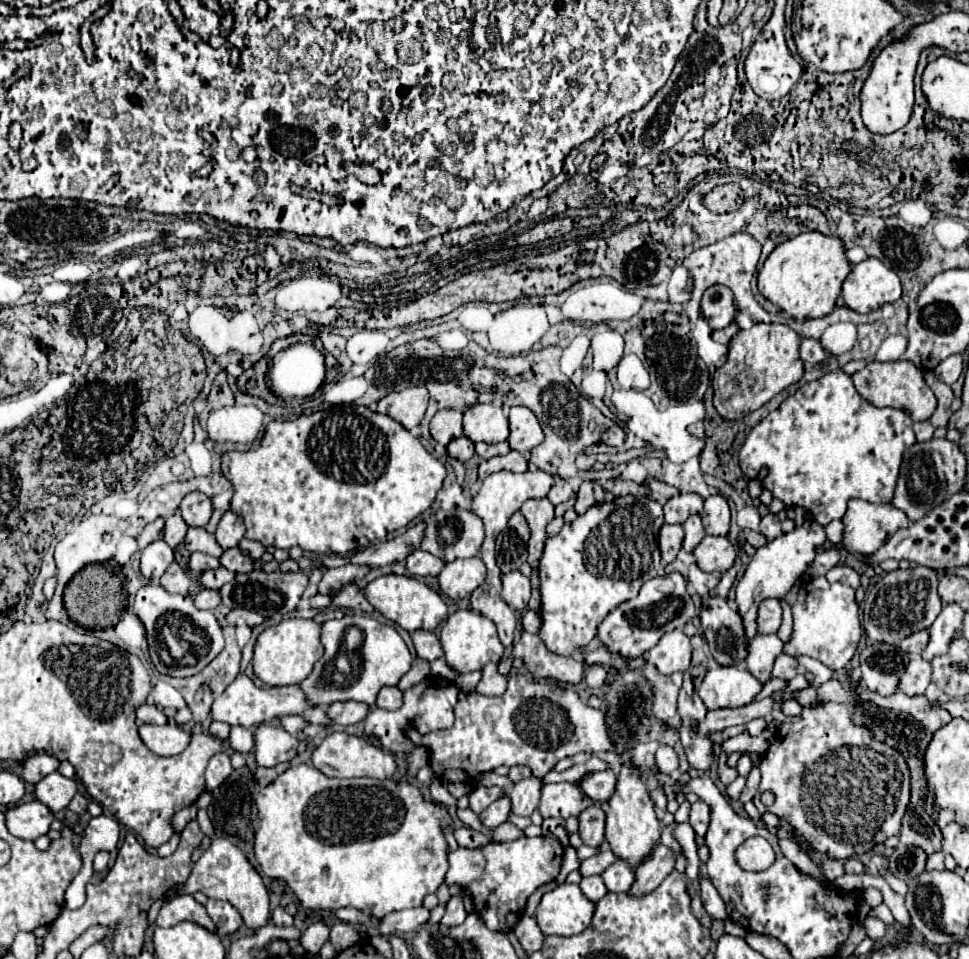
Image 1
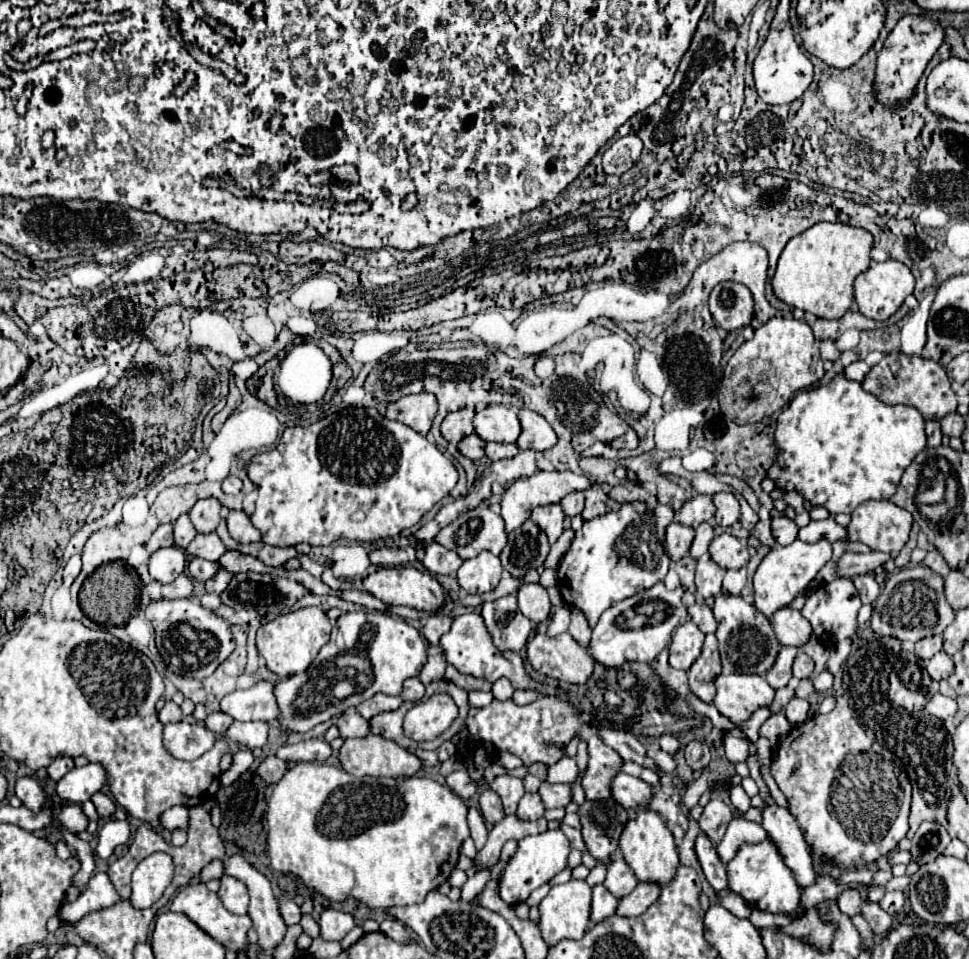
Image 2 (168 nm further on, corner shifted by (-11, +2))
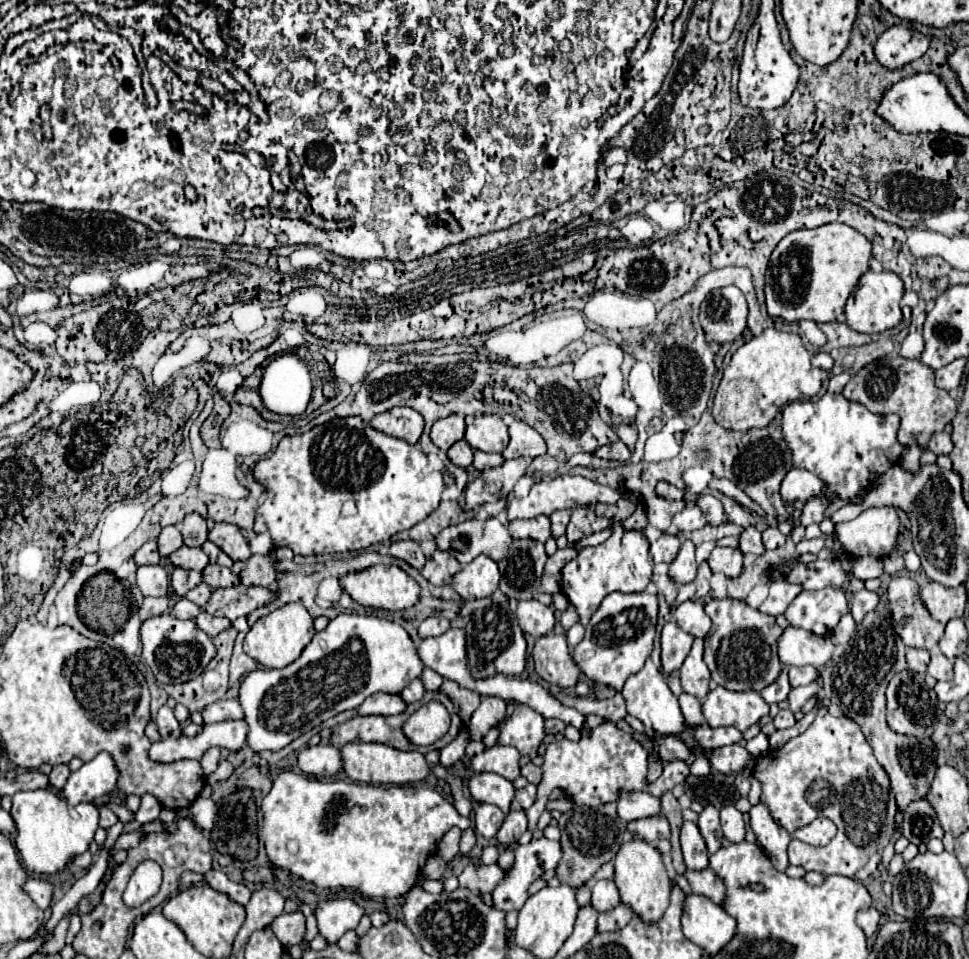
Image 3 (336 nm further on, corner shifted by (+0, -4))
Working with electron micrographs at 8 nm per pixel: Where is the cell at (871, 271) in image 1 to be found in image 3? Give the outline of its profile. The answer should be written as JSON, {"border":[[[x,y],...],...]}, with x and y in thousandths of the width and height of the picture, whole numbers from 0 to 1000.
{"border":[[[896,282],[888,290],[881,307],[875,311],[875,317],[871,323],[873,338],[883,346],[894,346],[894,348],[906,348],[906,346],[923,342],[931,334],[931,323],[929,323],[931,307],[933,307],[933,296],[927,286],[923,286],[923,284],[904,286],[900,282]]]}

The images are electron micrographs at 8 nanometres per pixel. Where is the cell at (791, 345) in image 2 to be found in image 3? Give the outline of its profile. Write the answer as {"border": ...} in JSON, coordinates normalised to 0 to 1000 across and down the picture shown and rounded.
{"border":[[[793,342],[784,350],[778,350],[760,365],[753,382],[747,386],[743,405],[737,413],[737,438],[745,446],[772,450],[774,446],[793,444],[807,423],[842,413],[848,405],[848,386],[840,384],[836,373],[824,348]]]}

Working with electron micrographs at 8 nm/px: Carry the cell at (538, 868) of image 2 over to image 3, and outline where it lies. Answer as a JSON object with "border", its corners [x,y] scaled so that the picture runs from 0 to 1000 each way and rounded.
{"border":[[[566,874],[547,876],[543,882],[533,882],[533,899],[522,916],[508,928],[512,949],[537,949],[545,938],[545,924],[559,909],[572,907],[580,895],[578,880]]]}

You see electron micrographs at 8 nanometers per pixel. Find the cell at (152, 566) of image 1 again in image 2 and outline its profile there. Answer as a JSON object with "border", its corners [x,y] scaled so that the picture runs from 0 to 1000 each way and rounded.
{"border":[[[183,569],[164,571],[156,578],[154,599],[166,609],[179,607],[191,594],[191,574]]]}

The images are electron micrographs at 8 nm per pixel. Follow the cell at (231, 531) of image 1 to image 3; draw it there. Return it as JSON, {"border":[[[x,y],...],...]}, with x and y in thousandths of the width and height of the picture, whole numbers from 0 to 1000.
{"border":[[[225,544],[215,555],[215,563],[221,565],[229,576],[233,576],[241,586],[244,584],[256,584],[256,580],[260,580],[256,563],[250,559],[248,551],[241,548],[241,546]]]}

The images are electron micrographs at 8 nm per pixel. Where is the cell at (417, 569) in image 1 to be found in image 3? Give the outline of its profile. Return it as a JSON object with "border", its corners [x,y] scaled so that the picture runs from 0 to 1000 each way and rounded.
{"border":[[[450,574],[448,578],[442,580],[436,601],[450,611],[458,611],[458,609],[466,607],[466,601],[471,601],[471,596],[475,596],[475,592],[477,592],[477,588],[464,576]]]}

